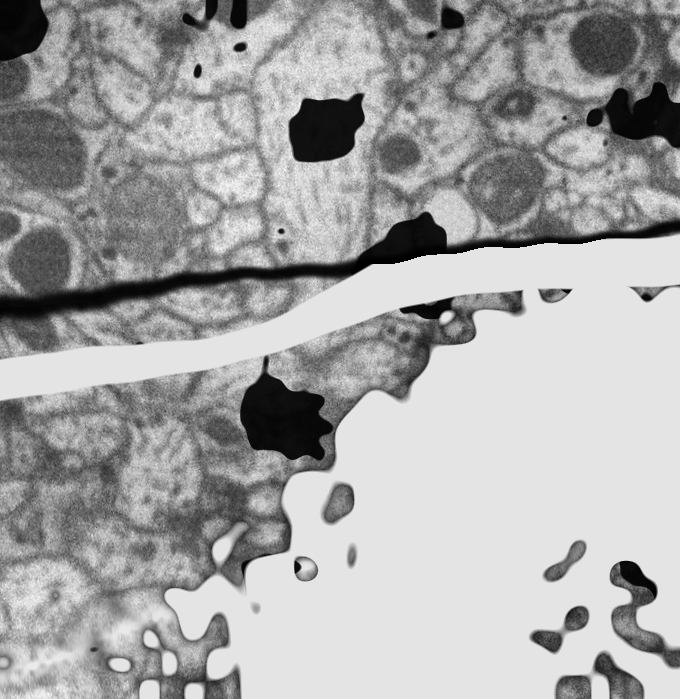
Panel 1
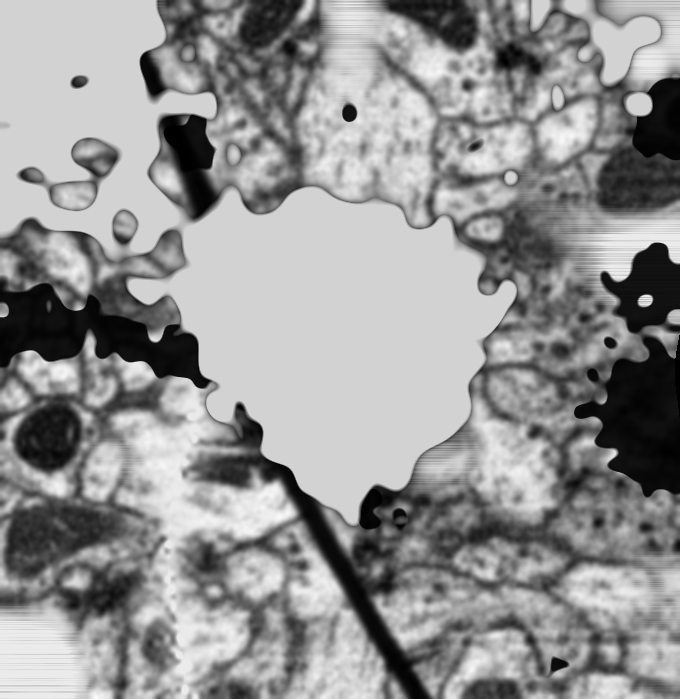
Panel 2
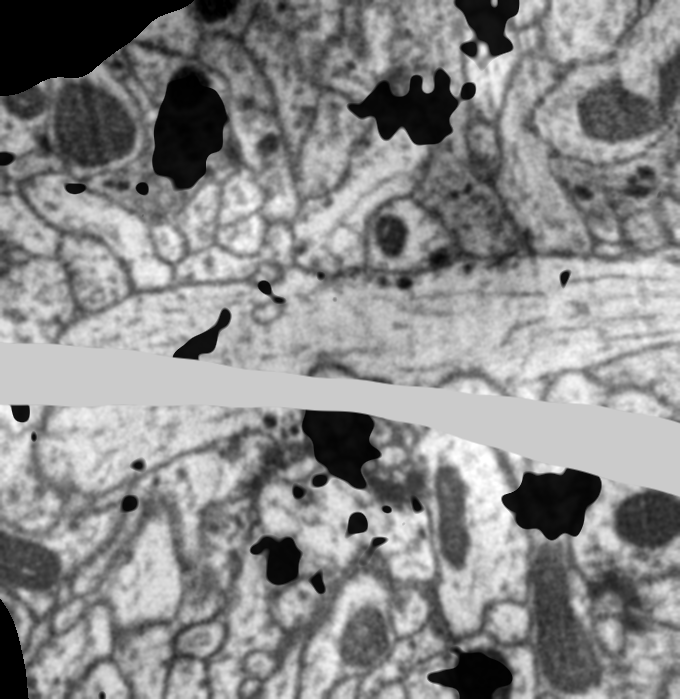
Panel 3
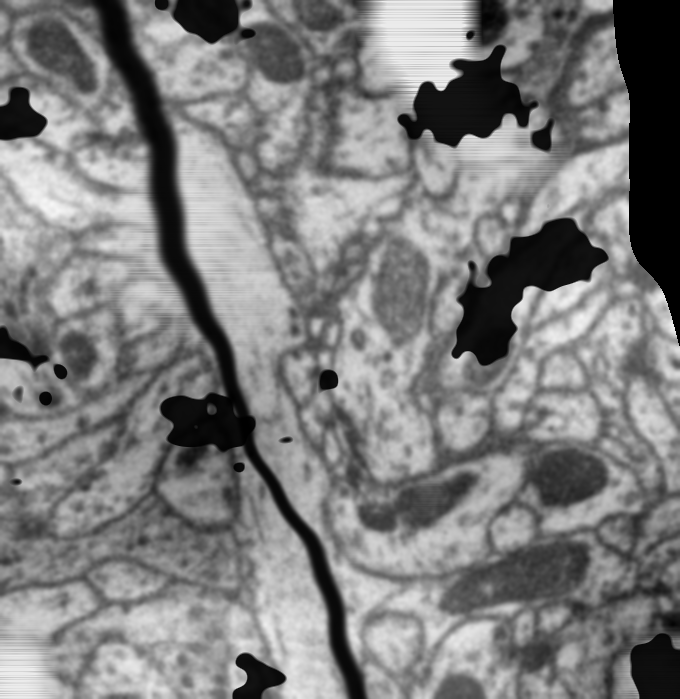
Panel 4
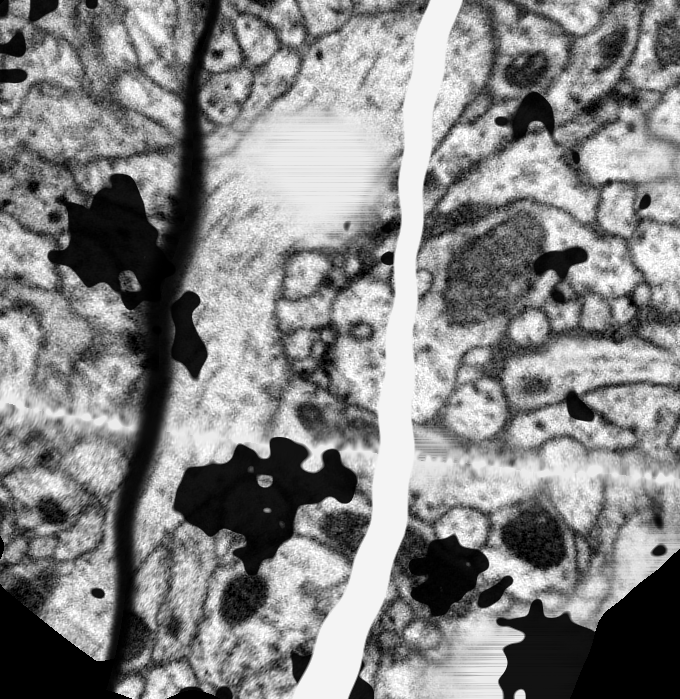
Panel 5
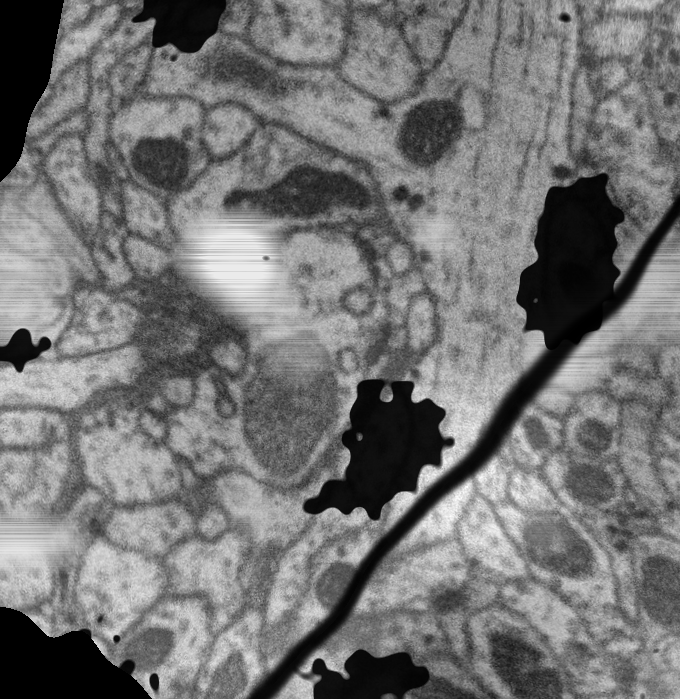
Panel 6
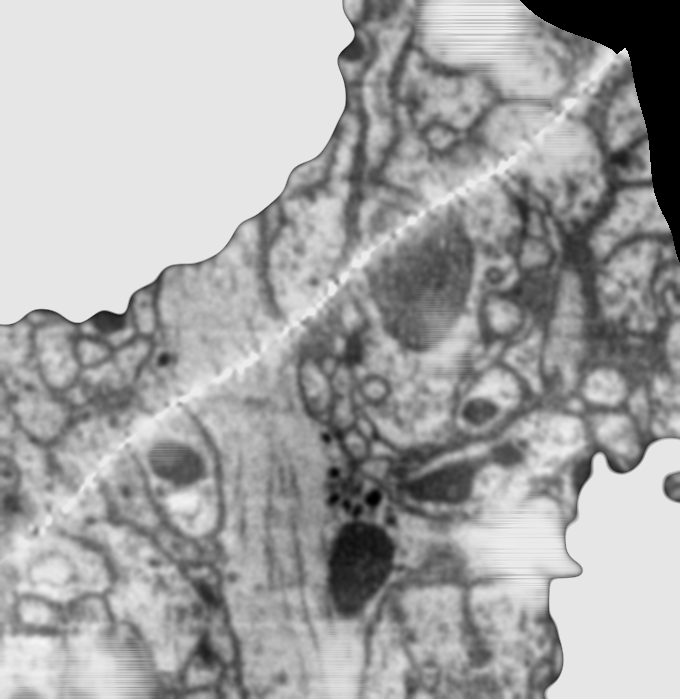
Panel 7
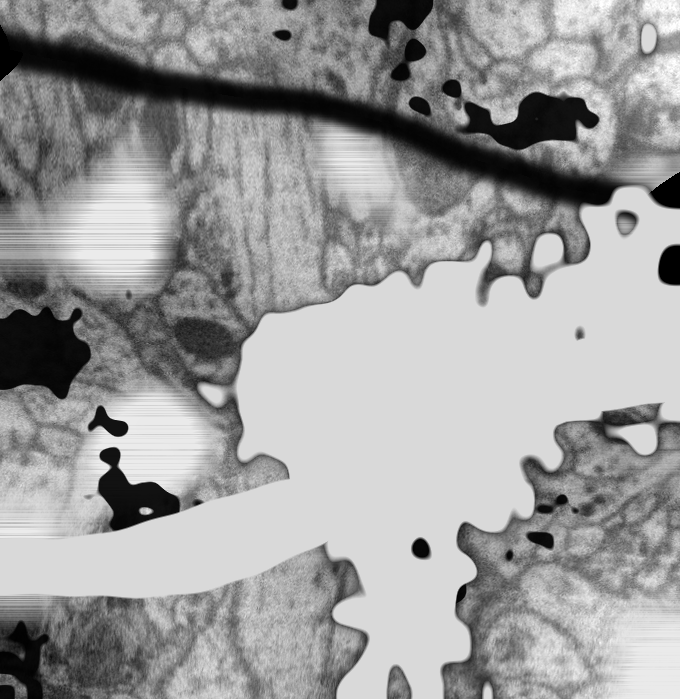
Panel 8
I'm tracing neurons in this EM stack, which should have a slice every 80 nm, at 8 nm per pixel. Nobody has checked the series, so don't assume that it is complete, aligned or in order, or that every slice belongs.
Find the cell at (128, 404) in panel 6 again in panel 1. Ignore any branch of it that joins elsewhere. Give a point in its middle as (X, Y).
(583, 147)

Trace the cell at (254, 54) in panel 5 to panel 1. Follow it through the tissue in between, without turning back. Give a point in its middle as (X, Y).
(202, 210)

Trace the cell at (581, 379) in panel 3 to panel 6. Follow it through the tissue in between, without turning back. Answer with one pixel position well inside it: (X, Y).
(377, 60)

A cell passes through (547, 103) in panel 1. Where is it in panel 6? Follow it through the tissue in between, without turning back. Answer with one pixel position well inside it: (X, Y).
(154, 528)

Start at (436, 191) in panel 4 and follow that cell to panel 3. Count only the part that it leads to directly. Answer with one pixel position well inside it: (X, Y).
(204, 641)

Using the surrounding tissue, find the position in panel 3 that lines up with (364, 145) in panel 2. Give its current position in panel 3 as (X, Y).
(117, 425)

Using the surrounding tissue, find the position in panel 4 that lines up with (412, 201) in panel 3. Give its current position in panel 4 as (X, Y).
(161, 494)

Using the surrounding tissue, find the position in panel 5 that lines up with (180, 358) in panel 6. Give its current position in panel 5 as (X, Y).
(579, 351)

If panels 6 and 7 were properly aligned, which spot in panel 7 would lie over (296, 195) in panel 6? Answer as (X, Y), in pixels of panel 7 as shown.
(459, 474)

